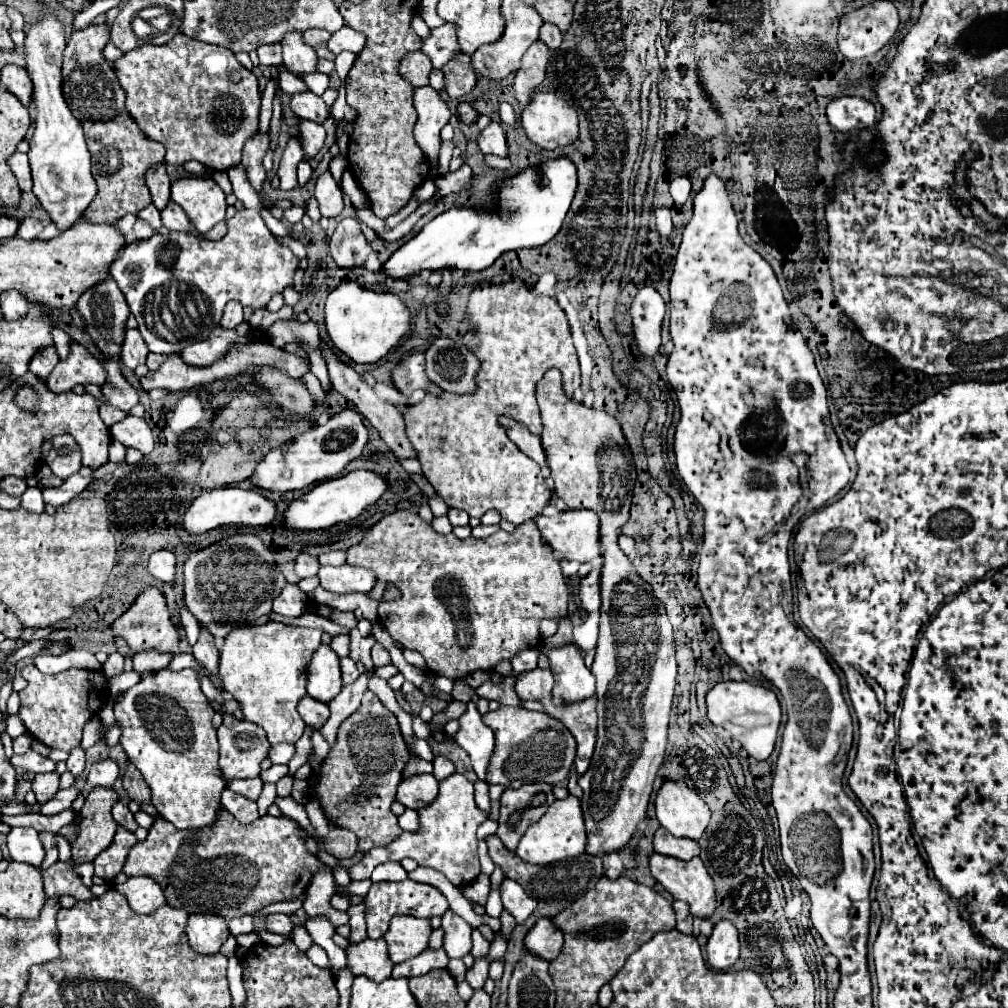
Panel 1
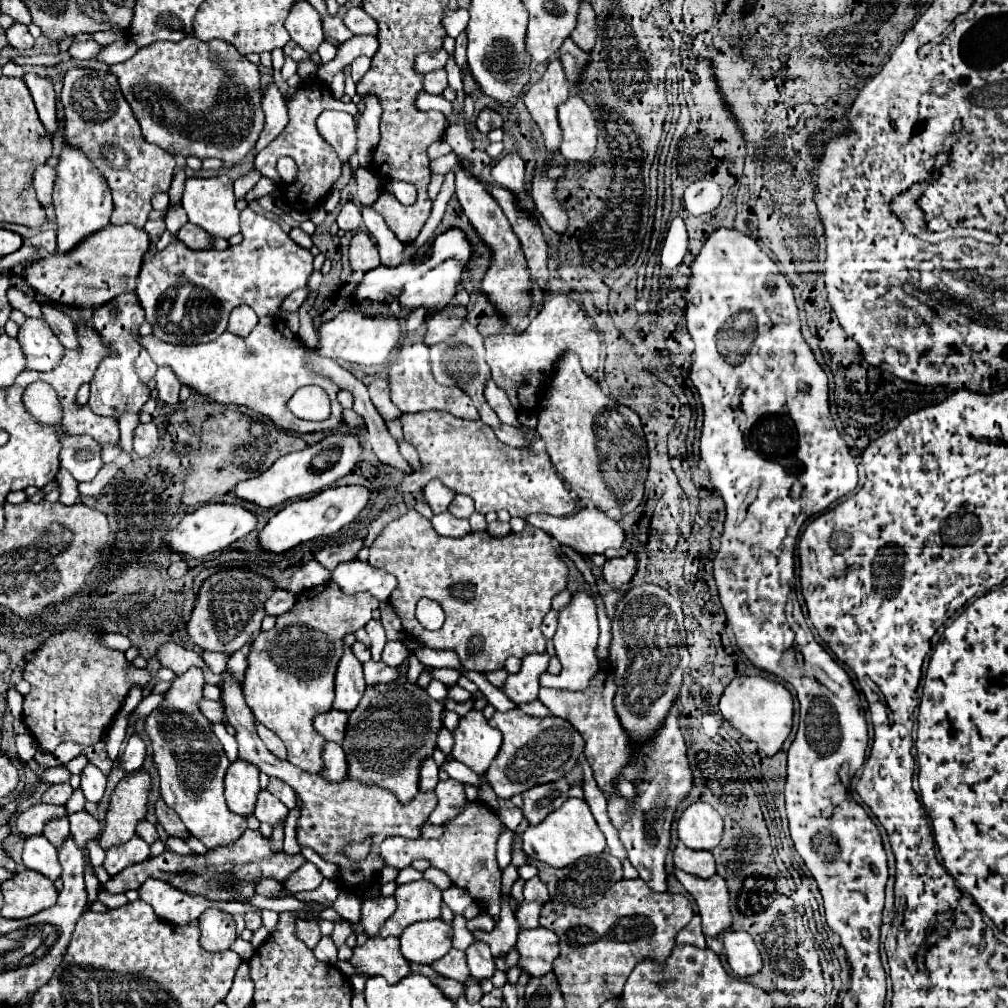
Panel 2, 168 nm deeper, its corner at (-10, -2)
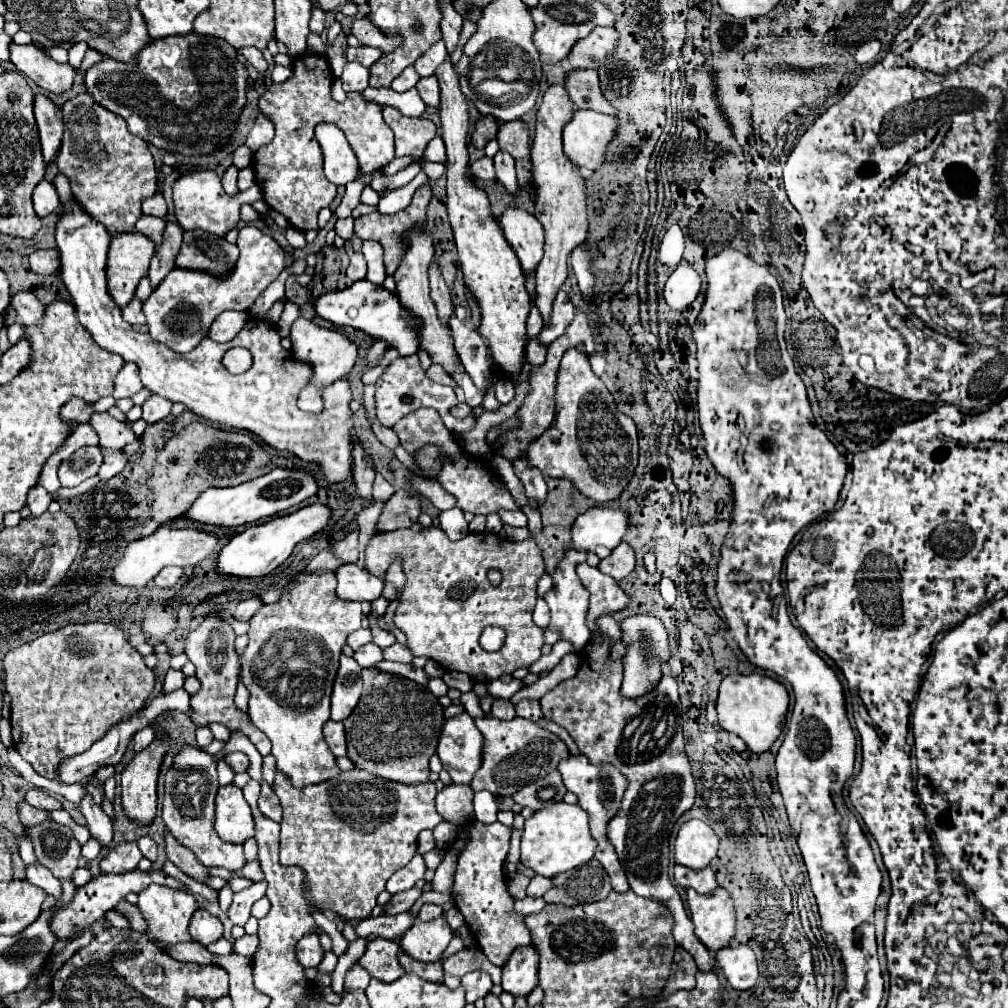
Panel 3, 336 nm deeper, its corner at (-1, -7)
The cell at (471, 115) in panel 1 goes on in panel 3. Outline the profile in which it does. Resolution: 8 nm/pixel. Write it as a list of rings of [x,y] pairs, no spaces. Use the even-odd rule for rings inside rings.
[[[484,116],[476,128],[474,128],[474,134],[472,134],[472,144],[476,148],[484,148],[490,140],[496,138],[496,132],[498,132],[498,122],[496,118],[490,118],[490,116]]]

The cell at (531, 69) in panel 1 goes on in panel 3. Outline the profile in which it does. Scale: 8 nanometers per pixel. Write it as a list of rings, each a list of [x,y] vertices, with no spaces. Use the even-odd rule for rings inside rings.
[[[550,86],[542,98],[542,104],[538,108],[538,120],[536,120],[536,132],[532,140],[532,174],[536,178],[538,186],[538,198],[536,198],[536,212],[534,216],[544,226],[544,258],[536,270],[536,296],[532,298],[532,304],[540,310],[544,318],[544,326],[548,324],[552,302],[556,298],[556,292],[566,280],[568,272],[568,256],[570,252],[584,242],[588,232],[588,216],[586,216],[586,180],[580,176],[576,164],[564,156],[562,152],[562,130],[572,120],[574,104],[566,92],[564,86]]]

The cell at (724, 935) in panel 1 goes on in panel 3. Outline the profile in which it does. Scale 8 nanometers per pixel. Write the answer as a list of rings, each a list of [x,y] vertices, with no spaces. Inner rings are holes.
[[[732,944],[716,952],[716,964],[734,990],[750,990],[758,980],[758,962],[744,944]]]

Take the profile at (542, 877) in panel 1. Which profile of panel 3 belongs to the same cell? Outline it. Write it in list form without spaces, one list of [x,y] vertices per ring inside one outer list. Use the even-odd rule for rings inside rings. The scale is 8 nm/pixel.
[[[594,858],[584,866],[554,876],[554,888],[544,894],[546,902],[578,906],[604,900],[612,892],[606,870]]]

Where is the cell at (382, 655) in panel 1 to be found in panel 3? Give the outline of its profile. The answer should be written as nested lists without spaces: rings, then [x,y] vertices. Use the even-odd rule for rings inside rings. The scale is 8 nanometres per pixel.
[[[400,642],[392,644],[390,648],[384,650],[384,658],[386,660],[398,660],[398,662],[412,662],[414,660],[414,654]]]

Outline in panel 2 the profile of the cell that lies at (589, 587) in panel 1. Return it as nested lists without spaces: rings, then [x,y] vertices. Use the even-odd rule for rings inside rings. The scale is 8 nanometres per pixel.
[[[629,553],[627,557],[621,559],[607,559],[601,573],[603,573],[603,581],[609,587],[619,589],[623,583],[631,581],[635,569],[637,569],[637,559],[633,553]]]

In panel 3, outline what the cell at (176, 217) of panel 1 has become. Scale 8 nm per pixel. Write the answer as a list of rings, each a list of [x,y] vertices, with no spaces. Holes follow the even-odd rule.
[[[204,230],[184,232],[184,242],[176,258],[176,266],[184,270],[200,270],[216,276],[232,272],[236,266],[238,246],[226,242],[226,238],[216,238]]]

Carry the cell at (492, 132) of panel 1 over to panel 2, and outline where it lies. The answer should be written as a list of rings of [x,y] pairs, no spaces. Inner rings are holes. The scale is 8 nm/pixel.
[[[503,153],[503,157],[499,159],[499,163],[493,165],[493,179],[495,183],[499,183],[501,187],[507,187],[509,191],[515,193],[519,207],[527,209],[533,213],[533,203],[527,195],[523,195],[525,183],[523,183],[523,175],[525,175],[525,163],[519,157],[519,153]]]

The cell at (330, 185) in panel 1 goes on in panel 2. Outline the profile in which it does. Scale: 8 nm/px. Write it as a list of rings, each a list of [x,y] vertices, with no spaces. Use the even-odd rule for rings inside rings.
[[[347,201],[347,203],[341,207],[339,215],[337,215],[337,225],[339,225],[339,229],[343,229],[343,231],[355,231],[355,229],[361,227],[361,223],[363,223],[363,219],[361,219],[359,207],[357,207],[353,201]]]

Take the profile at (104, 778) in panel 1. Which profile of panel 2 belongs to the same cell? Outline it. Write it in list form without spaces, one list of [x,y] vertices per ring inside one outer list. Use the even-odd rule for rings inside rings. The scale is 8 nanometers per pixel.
[[[131,735],[127,741],[127,747],[123,751],[123,755],[117,759],[119,769],[123,769],[125,773],[135,773],[145,757],[145,743],[141,741],[141,737]]]

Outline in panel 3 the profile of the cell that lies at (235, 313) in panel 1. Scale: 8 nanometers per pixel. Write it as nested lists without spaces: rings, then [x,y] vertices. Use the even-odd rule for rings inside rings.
[[[226,310],[222,312],[210,326],[208,338],[216,342],[230,342],[246,324],[248,314],[246,312],[236,312],[236,310]]]

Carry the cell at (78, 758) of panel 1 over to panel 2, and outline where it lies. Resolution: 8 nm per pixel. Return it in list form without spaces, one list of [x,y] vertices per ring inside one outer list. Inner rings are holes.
[[[87,763],[87,767],[81,773],[81,789],[83,789],[87,801],[99,803],[101,797],[103,797],[103,791],[105,791],[105,775],[93,763]]]

